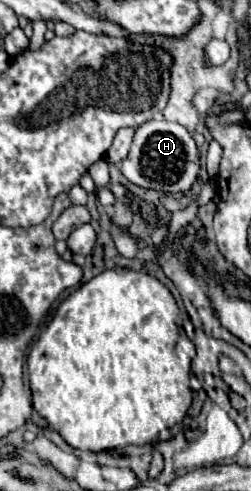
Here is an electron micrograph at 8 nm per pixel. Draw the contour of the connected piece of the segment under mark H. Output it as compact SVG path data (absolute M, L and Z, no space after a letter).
M156 121L144 123L136 129L134 143L128 157L120 163L124 177L144 189L156 189L162 193L188 193L200 175L198 147L192 135L178 123Z

